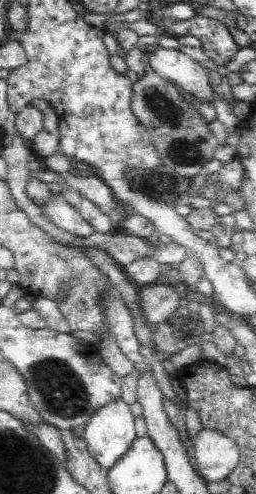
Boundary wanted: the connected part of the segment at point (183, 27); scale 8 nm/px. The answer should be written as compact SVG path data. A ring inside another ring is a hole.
M194 16L191 20L177 21L173 18L160 18L157 24L162 26L163 35L177 39L188 35L198 38L203 44L203 51L217 65L225 66L240 50L226 25L209 17Z

